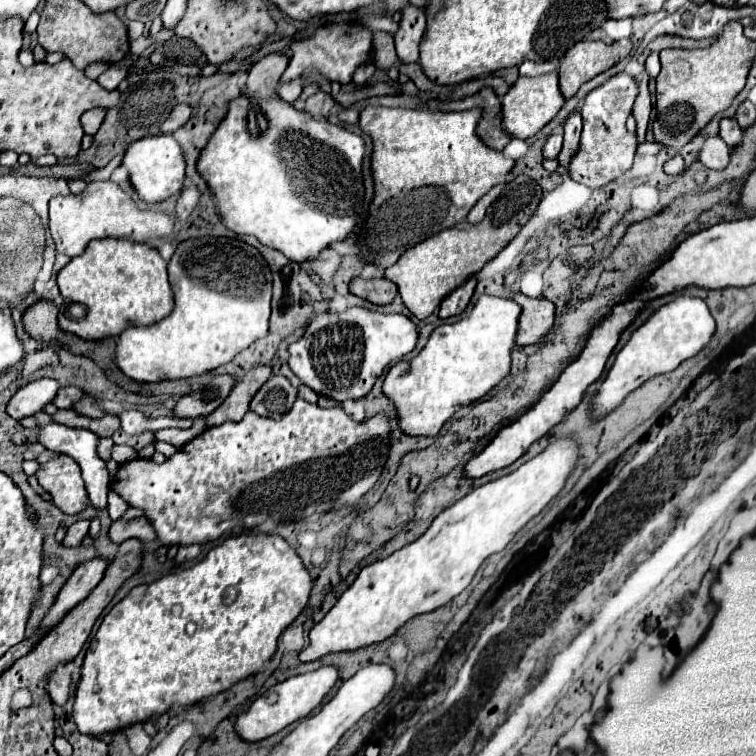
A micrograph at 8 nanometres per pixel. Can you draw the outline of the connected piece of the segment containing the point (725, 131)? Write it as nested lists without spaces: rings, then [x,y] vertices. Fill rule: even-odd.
[[[722,119],[720,121],[720,137],[726,141],[728,147],[736,147],[738,143],[742,143],[742,129],[738,127],[736,119]]]

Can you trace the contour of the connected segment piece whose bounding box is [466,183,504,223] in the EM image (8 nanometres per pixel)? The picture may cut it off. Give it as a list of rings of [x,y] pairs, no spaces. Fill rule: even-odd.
[[[500,183],[500,185],[496,185],[496,187],[492,187],[492,191],[488,191],[472,209],[470,209],[470,213],[468,213],[468,223],[480,223],[482,221],[482,217],[486,214],[486,209],[488,209],[488,205],[502,193],[502,189],[504,189],[504,185]]]

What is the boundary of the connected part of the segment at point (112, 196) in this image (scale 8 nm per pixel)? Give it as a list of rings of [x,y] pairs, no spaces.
[[[90,181],[88,187],[78,195],[52,197],[50,199],[50,233],[56,243],[56,253],[78,257],[86,251],[94,239],[130,239],[156,247],[158,239],[168,239],[174,233],[176,219],[162,211],[142,211],[136,207],[132,197],[124,193],[112,181]]]

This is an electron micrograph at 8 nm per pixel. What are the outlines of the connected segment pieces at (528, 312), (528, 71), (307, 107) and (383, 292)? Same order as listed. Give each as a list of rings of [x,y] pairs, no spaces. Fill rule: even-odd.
[[[514,295],[514,301],[522,305],[522,317],[518,321],[518,345],[532,345],[546,337],[554,327],[556,305],[548,299],[530,299],[526,295]]]
[[[524,61],[524,63],[520,65],[520,75],[536,77],[536,75],[550,73],[550,71],[554,71],[554,63],[532,63],[532,61]]]
[[[322,91],[314,93],[304,103],[304,111],[310,113],[312,117],[328,117],[332,107],[334,107],[334,99],[328,93],[322,93]]]
[[[356,277],[350,281],[350,293],[370,301],[370,303],[376,303],[376,305],[388,305],[394,301],[394,297],[398,295],[398,287],[396,283],[388,281],[388,279],[362,279],[362,277]]]

